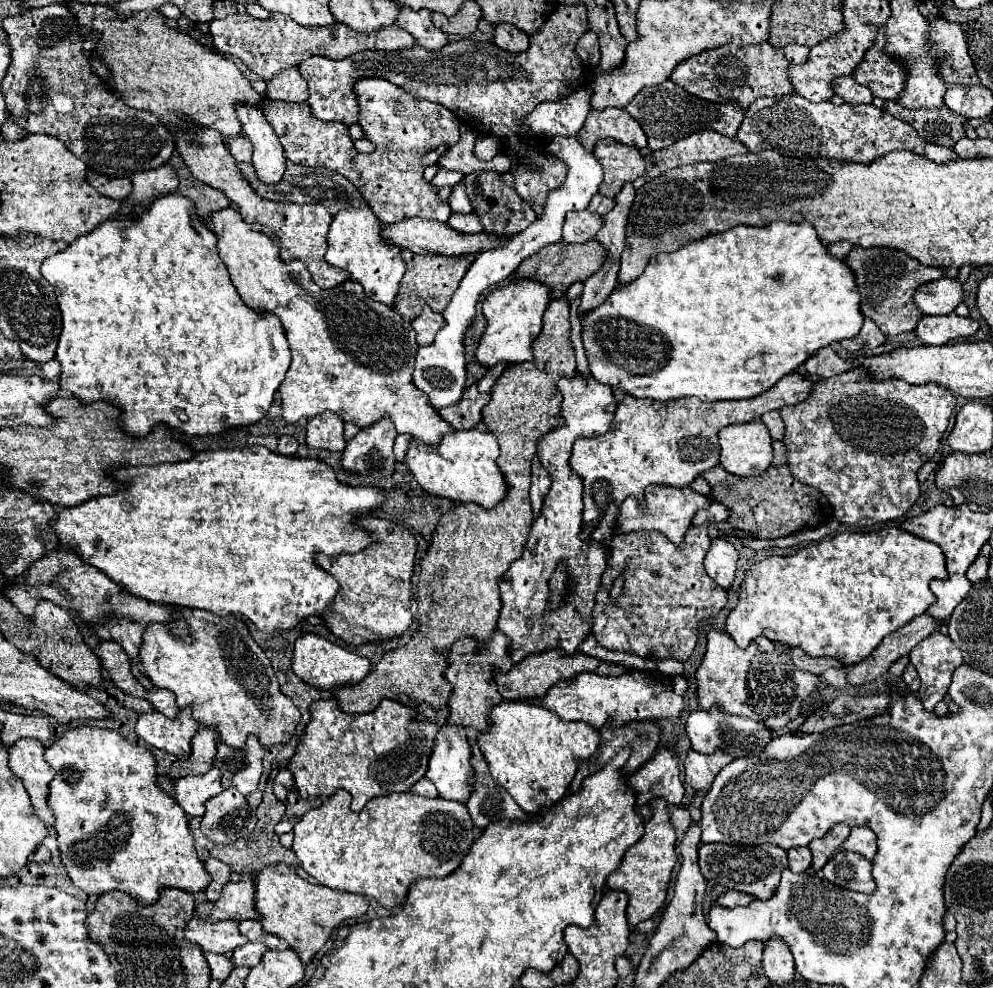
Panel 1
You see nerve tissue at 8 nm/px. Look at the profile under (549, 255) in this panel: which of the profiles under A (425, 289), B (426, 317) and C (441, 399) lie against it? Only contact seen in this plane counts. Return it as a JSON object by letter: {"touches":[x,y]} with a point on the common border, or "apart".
{"A":"apart","B":"apart","C":{"touches":[535,252]}}

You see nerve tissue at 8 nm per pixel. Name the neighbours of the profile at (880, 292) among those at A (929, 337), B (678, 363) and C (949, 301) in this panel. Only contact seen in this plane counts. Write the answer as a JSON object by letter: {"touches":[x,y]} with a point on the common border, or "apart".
{"A":{"touches":[917,322]},"B":{"touches":[857,287]},"C":{"touches":[915,290]}}

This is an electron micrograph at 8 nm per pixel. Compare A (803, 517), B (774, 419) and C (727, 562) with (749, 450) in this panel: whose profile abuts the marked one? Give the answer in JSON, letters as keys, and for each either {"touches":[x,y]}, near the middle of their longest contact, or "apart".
{"A":{"touches":[751,475]},"B":{"touches":[767,428]},"C":"apart"}

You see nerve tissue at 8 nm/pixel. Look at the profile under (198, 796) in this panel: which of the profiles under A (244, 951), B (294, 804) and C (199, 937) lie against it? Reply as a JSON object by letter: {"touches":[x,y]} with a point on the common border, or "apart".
{"A":"apart","B":"apart","C":"apart"}

